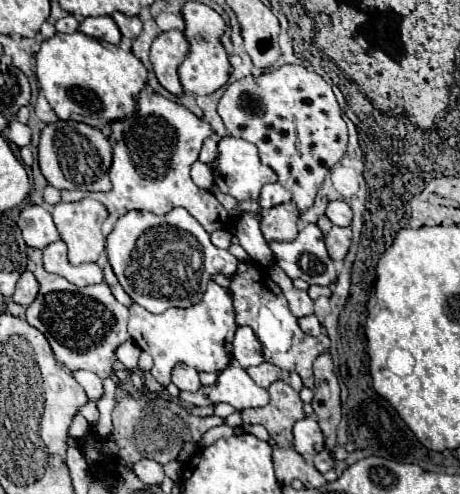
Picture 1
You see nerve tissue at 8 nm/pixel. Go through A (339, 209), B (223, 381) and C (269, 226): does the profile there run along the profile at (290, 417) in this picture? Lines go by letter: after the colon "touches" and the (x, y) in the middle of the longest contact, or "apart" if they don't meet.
A: apart
B: touches (260, 406)
C: apart

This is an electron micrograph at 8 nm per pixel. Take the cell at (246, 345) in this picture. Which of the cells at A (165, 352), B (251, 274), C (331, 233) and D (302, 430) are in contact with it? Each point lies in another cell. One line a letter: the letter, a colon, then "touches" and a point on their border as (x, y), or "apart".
A: touches (232, 342)
B: touches (256, 337)
C: apart
D: apart

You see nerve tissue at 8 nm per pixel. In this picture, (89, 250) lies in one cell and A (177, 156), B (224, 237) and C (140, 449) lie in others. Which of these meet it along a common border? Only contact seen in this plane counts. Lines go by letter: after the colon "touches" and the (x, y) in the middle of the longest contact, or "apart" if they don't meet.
A: touches (98, 201)
B: apart
C: apart

